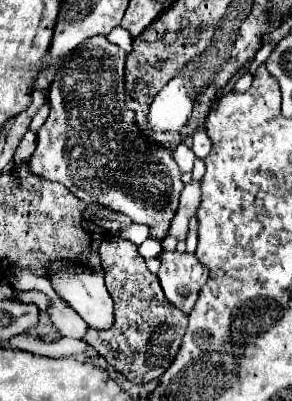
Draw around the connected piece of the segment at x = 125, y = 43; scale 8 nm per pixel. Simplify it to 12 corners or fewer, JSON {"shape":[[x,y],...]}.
{"shape":[[121,26],[113,29],[107,38],[124,50],[131,51],[133,39]]}

